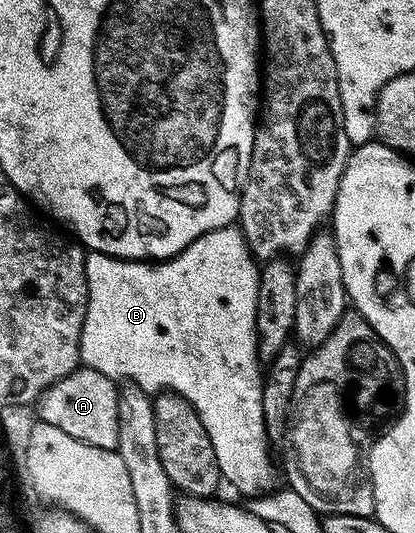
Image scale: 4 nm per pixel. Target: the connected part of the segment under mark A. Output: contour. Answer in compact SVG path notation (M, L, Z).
M80 367L65 375L57 383L53 383L38 399L39 421L49 423L65 435L73 435L73 439L81 439L81 443L89 443L89 447L118 450L117 403L120 386L112 378L101 375L101 371Z

